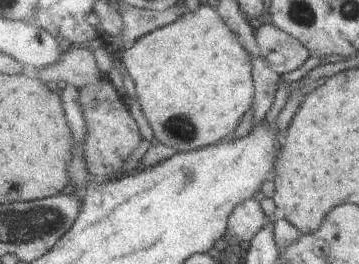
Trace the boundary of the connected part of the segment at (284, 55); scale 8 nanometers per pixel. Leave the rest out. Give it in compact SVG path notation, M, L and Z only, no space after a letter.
M273 23L262 25L256 36L264 60L278 75L302 68L312 54L298 38L280 30Z

